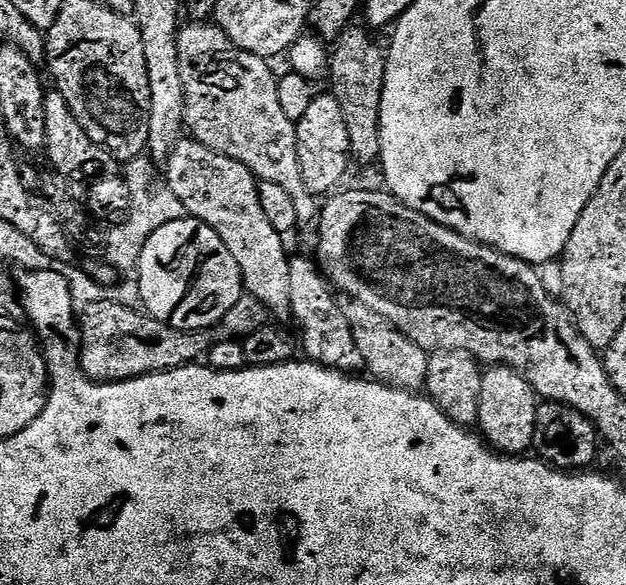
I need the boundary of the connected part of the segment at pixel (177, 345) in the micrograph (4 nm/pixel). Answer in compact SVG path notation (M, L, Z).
M243 294L240 297L240 301L236 301L236 305L232 305L232 309L230 312L224 316L221 321L215 325L215 327L205 327L202 331L178 331L175 327L171 327L169 323L161 323L158 319L155 319L153 315L149 313L143 313L141 310L133 311L130 307L125 307L122 303L113 303L112 300L107 299L107 297L102 297L98 299L97 302L94 303L86 303L84 310L86 312L81 312L80 315L80 334L82 336L82 349L80 352L80 362L82 364L82 370L86 372L86 375L89 379L95 381L101 381L103 383L117 383L124 379L138 379L142 375L151 375L152 373L156 373L157 371L171 371L172 369L176 369L177 367L189 367L191 365L197 364L199 362L198 359L205 356L208 352L211 351L216 345L220 345L224 341L232 341L236 340L244 340L249 337L252 333L256 333L256 329L264 329L264 325L266 323L271 322L272 312L254 295Z

